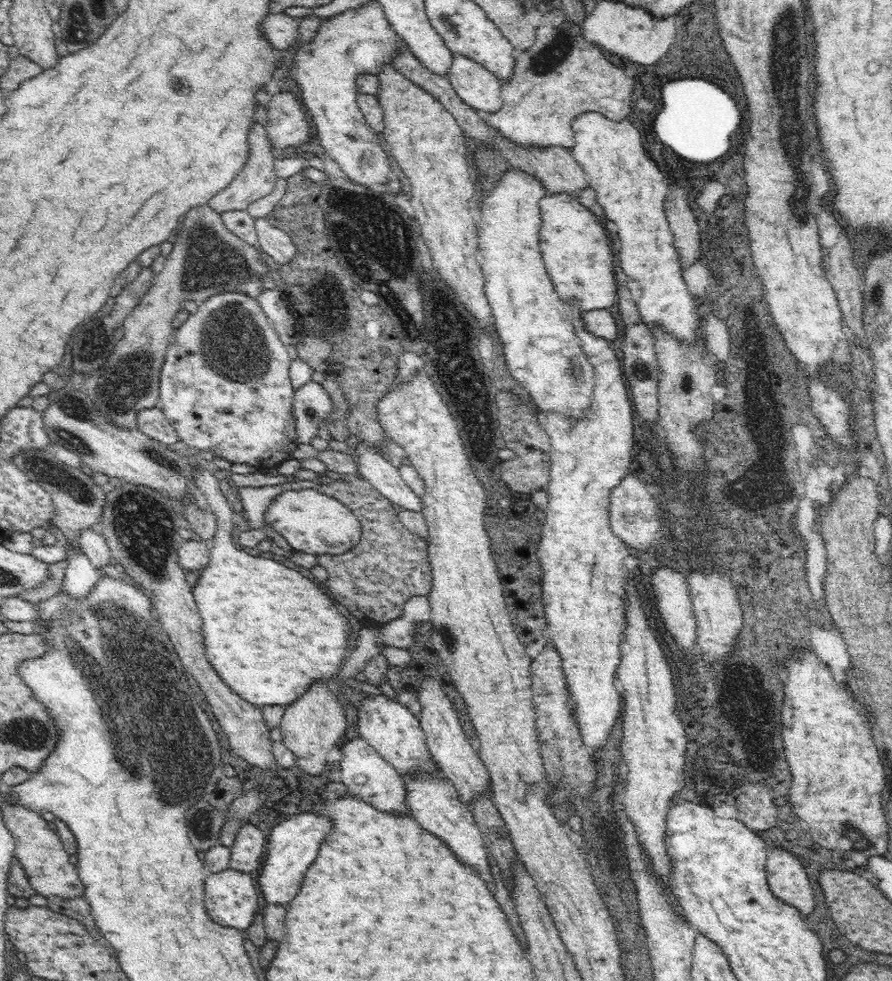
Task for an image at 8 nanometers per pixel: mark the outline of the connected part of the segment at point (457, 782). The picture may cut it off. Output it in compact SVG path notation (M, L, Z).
M426 678L420 684L420 690L416 691L418 701L420 701L420 714L418 716L421 729L426 737L426 744L429 746L433 760L440 765L442 772L448 776L449 781L455 786L459 793L459 800L463 804L472 802L485 793L491 786L491 778L486 766L479 758L478 749L468 741L462 722L458 719L458 713L448 696L442 690L442 684L436 682L434 678Z

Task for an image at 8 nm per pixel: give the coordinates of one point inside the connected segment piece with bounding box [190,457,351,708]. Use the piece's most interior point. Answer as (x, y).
(270, 632)

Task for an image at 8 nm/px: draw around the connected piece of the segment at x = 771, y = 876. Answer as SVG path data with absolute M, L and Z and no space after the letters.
M768 850L767 881L773 894L807 919L814 910L814 890L798 858L784 850Z

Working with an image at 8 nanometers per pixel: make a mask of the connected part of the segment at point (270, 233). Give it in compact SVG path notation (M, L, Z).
M258 218L255 231L262 250L267 252L276 262L287 264L296 256L296 247L286 232L278 229L266 220Z

